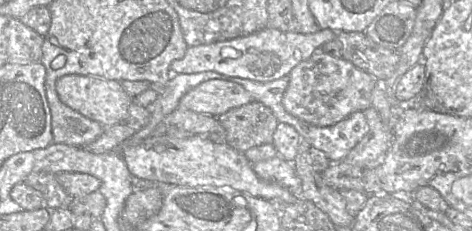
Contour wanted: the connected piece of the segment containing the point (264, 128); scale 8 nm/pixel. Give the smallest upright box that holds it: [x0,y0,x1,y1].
[217,101,278,153]

